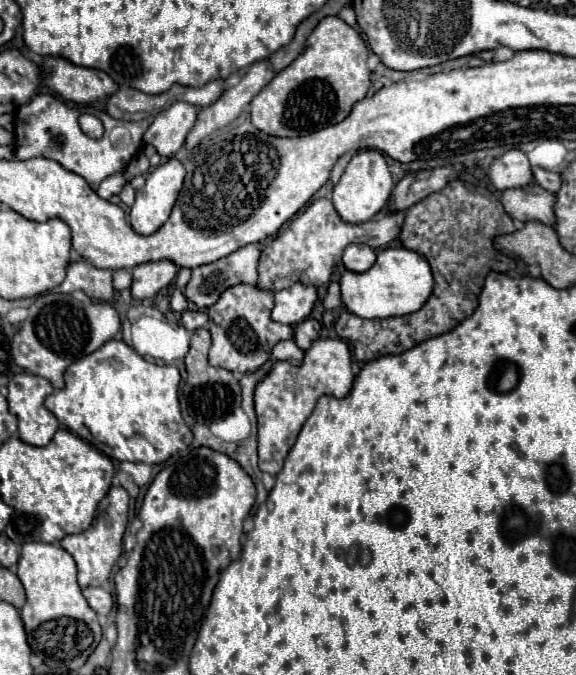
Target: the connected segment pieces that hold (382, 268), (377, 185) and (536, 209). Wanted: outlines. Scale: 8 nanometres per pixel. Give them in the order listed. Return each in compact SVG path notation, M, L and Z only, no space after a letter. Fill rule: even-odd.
M384 248L378 252L374 266L366 272L346 270L340 276L344 306L360 318L392 318L418 312L432 294L434 278L426 256L408 248Z
M360 150L346 166L340 182L334 186L332 202L334 202L336 212L342 216L342 220L350 224L360 224L360 222L372 220L382 208L386 208L392 190L394 190L394 180L382 152Z
M534 184L526 188L512 188L502 192L502 206L514 220L520 222L536 220L554 226L556 222L554 202L556 202L556 194L544 190L542 186L534 188Z

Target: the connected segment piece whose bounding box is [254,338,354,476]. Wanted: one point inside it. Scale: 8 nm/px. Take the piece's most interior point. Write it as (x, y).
(286, 397)

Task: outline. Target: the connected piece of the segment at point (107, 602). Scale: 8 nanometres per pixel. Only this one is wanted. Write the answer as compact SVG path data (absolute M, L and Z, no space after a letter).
M88 586L88 588L82 590L82 594L84 594L84 598L88 600L88 604L90 604L98 614L102 614L102 616L106 616L106 614L112 610L112 606L114 606L114 600L112 600L110 592L106 592L104 588Z

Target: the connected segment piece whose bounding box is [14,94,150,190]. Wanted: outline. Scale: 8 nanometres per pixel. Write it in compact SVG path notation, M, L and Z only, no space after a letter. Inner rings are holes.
M38 94L30 104L20 106L14 118L14 154L18 160L28 160L34 156L56 160L62 168L82 176L92 190L98 190L100 182L116 172L124 172L128 162L136 156L142 144L142 136L150 120L124 122L116 120L110 114L96 110L92 106L74 108L72 104L56 98L52 94ZM84 112L94 112L104 124L104 136L94 140L88 138L78 124L78 116Z

